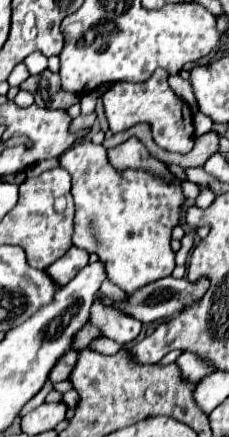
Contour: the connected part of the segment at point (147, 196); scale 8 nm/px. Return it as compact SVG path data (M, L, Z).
M82 140L70 146L70 150L66 150L64 156L60 158L60 164L72 176L72 196L76 202L74 246L82 246L90 254L96 252L102 262L106 260L108 280L120 286L128 296L150 282L170 276L172 270L176 268L174 250L170 248L170 234L172 234L172 228L178 224L180 206L184 204L184 194L178 182L166 184L158 176L144 170L116 172L108 162L106 148L96 146L90 140Z

